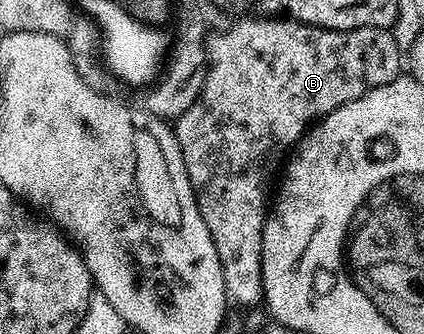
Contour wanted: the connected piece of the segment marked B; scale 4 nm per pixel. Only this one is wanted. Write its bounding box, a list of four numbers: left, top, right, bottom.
[175,17,403,309]

